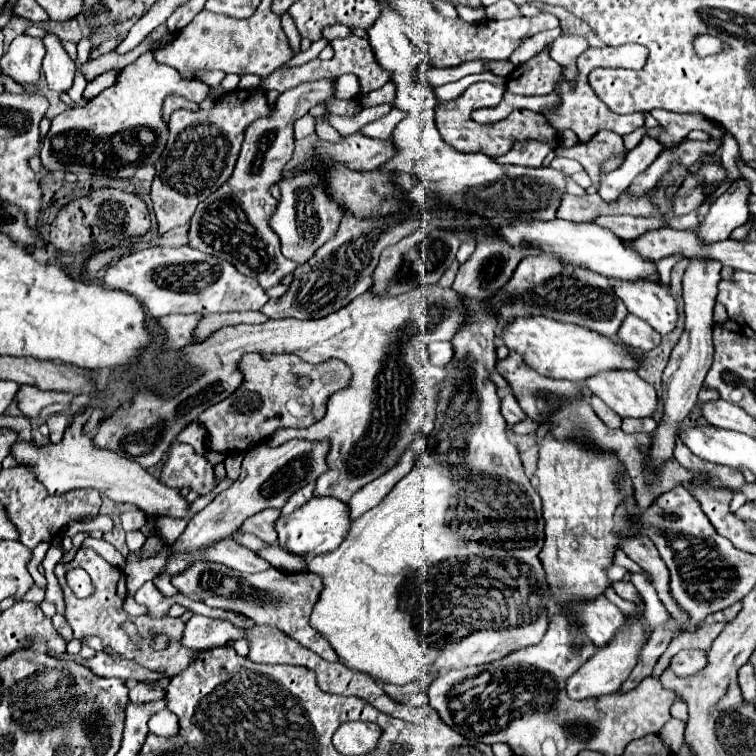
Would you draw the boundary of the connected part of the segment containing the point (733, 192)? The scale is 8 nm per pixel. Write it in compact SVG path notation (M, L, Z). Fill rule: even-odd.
M746 178L734 182L708 210L704 220L700 222L696 236L702 242L720 242L730 238L732 230L748 222L748 200L750 196L750 182Z

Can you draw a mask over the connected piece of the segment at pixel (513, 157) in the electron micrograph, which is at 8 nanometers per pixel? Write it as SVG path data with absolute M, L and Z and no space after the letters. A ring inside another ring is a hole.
M516 144L516 148L512 148L508 154L494 158L494 162L498 164L514 164L514 166L528 166L528 168L540 168L546 154L552 152L552 148L548 148L546 144Z

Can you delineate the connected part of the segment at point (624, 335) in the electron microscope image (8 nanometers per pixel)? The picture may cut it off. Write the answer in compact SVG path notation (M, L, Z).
M628 314L618 330L618 338L624 344L632 344L632 348L640 352L648 352L660 344L662 336L658 332L652 332L652 326L644 324L644 320L640 320L638 316Z

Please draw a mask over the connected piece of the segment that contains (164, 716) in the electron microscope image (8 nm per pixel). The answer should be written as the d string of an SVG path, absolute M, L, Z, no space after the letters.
M167 709L157 712L148 720L148 732L156 736L174 736L179 730L178 718Z

